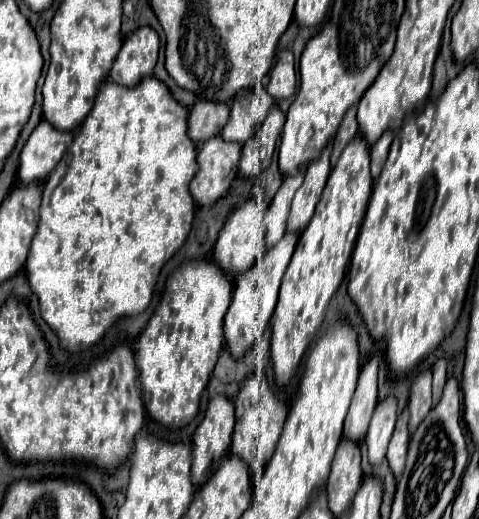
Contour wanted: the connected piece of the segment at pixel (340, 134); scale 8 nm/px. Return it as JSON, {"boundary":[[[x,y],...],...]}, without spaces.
{"boundary":[[[351,106],[351,108],[347,110],[347,114],[343,116],[343,122],[341,122],[341,126],[339,126],[339,130],[337,130],[337,136],[335,136],[335,140],[333,140],[331,164],[337,162],[341,150],[345,148],[345,144],[357,134],[357,118],[355,118],[355,112],[357,112],[357,108]]]}

